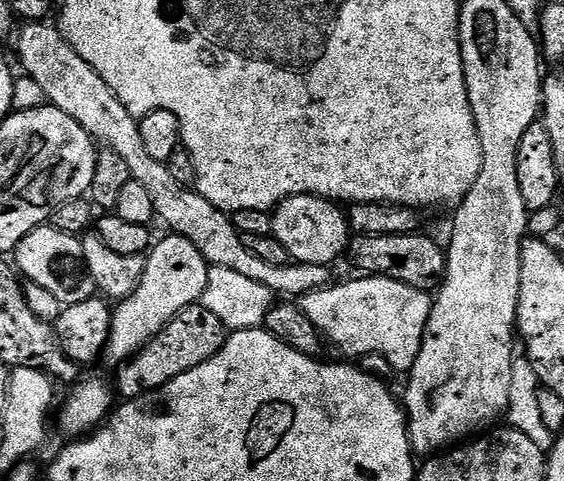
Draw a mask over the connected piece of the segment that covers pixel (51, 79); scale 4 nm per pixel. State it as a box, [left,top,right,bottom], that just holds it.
[17,20,332,300]

